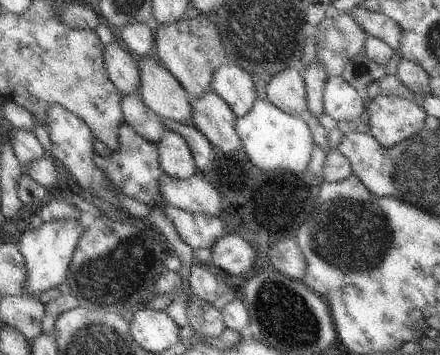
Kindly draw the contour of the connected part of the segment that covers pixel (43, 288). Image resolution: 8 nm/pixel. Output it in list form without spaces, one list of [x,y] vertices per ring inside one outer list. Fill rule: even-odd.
[[[53,220],[44,223],[39,229],[27,227],[23,230],[18,248],[25,260],[25,295],[34,299],[43,296],[45,292],[57,288],[66,281],[75,246],[86,228],[77,220]]]

